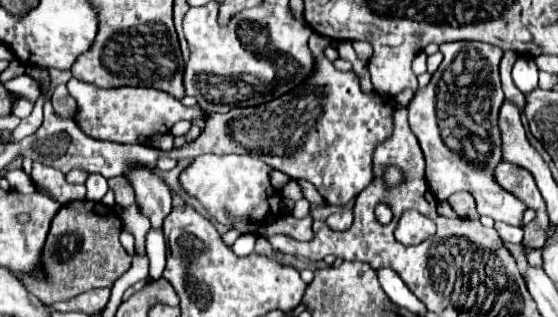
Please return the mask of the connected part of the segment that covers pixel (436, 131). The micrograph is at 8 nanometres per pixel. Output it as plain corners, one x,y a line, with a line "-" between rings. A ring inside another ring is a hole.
444,43
440,45
440,53
444,55
442,65
432,75
430,83
418,89
408,103
408,123
424,153
430,191
438,201
448,199
452,193
468,191
476,199
480,215
522,227
526,205
492,179
494,167
502,161
498,131
498,107
504,99
498,75
502,51
488,43
-
458,57
462,65
452,73
452,65

